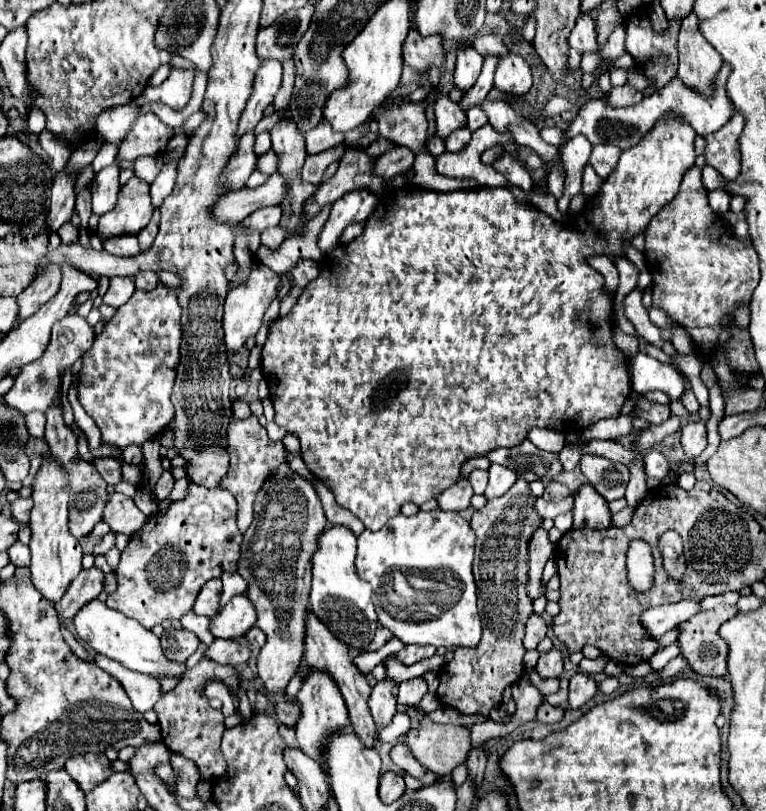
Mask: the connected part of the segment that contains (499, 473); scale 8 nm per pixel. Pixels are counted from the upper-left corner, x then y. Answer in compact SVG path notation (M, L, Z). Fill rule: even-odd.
M490 464L488 474L490 474L490 480L488 480L488 488L484 492L486 498L502 496L516 482L516 474L510 472L508 468L500 468L498 464Z

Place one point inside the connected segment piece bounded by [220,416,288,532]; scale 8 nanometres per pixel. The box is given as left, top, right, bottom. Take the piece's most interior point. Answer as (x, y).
(254, 457)

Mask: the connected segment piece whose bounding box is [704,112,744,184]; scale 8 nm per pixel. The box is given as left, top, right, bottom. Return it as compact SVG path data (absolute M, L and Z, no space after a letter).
M736 112L726 126L722 126L718 132L712 132L706 136L706 150L704 158L706 164L716 168L724 182L734 182L738 178L738 136L744 128L744 118Z

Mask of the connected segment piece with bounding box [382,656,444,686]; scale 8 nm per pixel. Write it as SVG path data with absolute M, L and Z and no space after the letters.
M390 656L382 664L386 668L386 680L392 680L392 682L396 682L400 686L408 678L416 678L416 676L422 676L422 674L426 674L430 670L438 670L444 664L444 658L442 656L432 656L432 658L426 658L426 660L420 660L416 664L406 666L398 658Z

